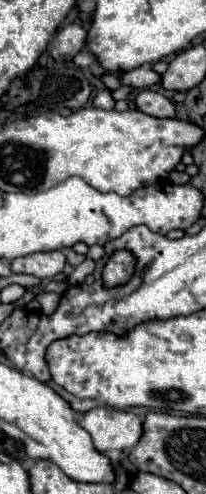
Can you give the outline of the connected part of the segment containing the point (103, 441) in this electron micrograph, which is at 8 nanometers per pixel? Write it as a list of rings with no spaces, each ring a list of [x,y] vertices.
[[[99,406],[83,414],[79,424],[91,434],[99,452],[131,450],[141,438],[141,418],[130,410]]]

